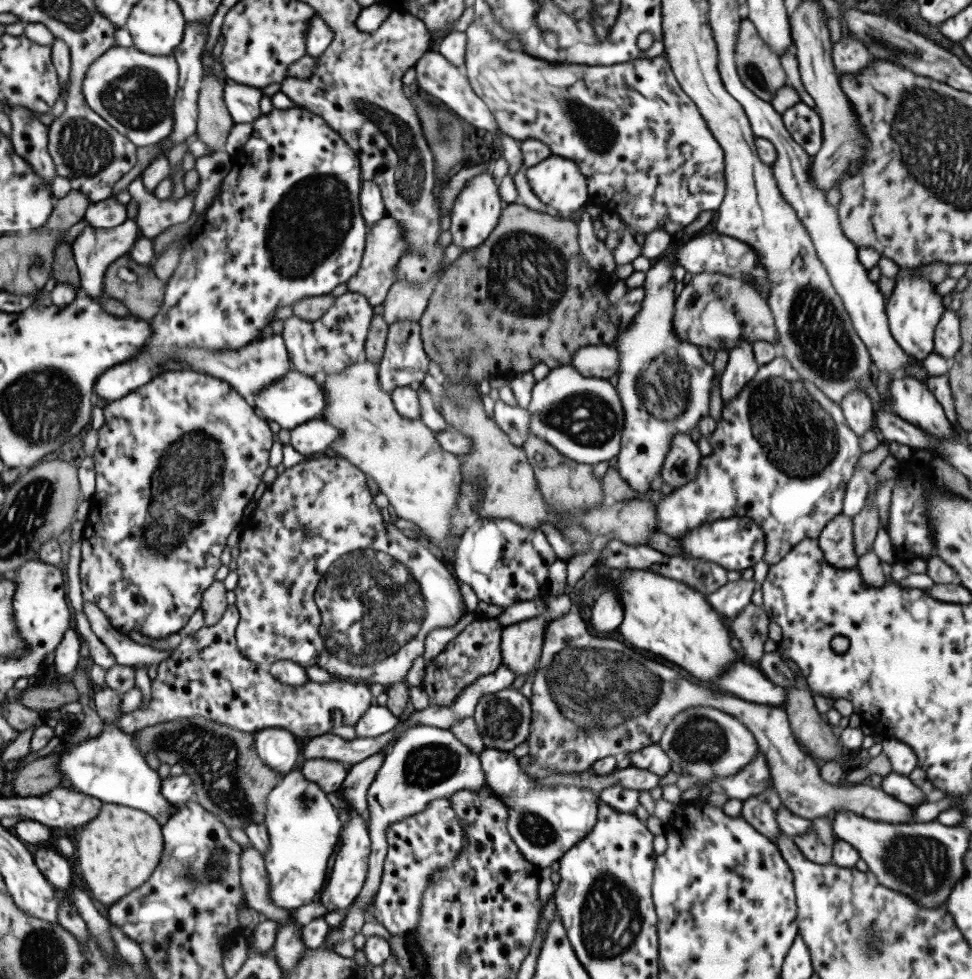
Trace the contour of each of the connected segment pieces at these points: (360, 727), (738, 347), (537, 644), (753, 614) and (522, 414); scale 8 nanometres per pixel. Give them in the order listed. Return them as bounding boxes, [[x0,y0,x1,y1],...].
[[356,706,402,738],[720,341,759,403],[501,615,547,676],[731,602,771,664],[494,398,530,448]]

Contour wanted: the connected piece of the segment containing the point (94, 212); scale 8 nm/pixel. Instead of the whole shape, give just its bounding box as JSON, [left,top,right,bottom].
[85,197,127,228]

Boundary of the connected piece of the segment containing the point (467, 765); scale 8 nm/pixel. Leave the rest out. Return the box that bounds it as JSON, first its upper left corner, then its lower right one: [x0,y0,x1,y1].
[321,724,493,951]

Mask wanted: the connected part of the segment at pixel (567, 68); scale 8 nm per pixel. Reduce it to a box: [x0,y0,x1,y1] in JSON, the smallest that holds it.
[464,21,726,237]

